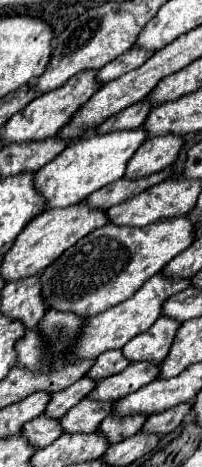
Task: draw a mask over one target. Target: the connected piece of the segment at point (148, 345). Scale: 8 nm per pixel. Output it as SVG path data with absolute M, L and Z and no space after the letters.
M159 316L149 330L137 334L121 348L123 356L127 356L127 360L133 364L137 362L161 364L171 348L171 340L175 338L177 328L179 328L179 322Z

